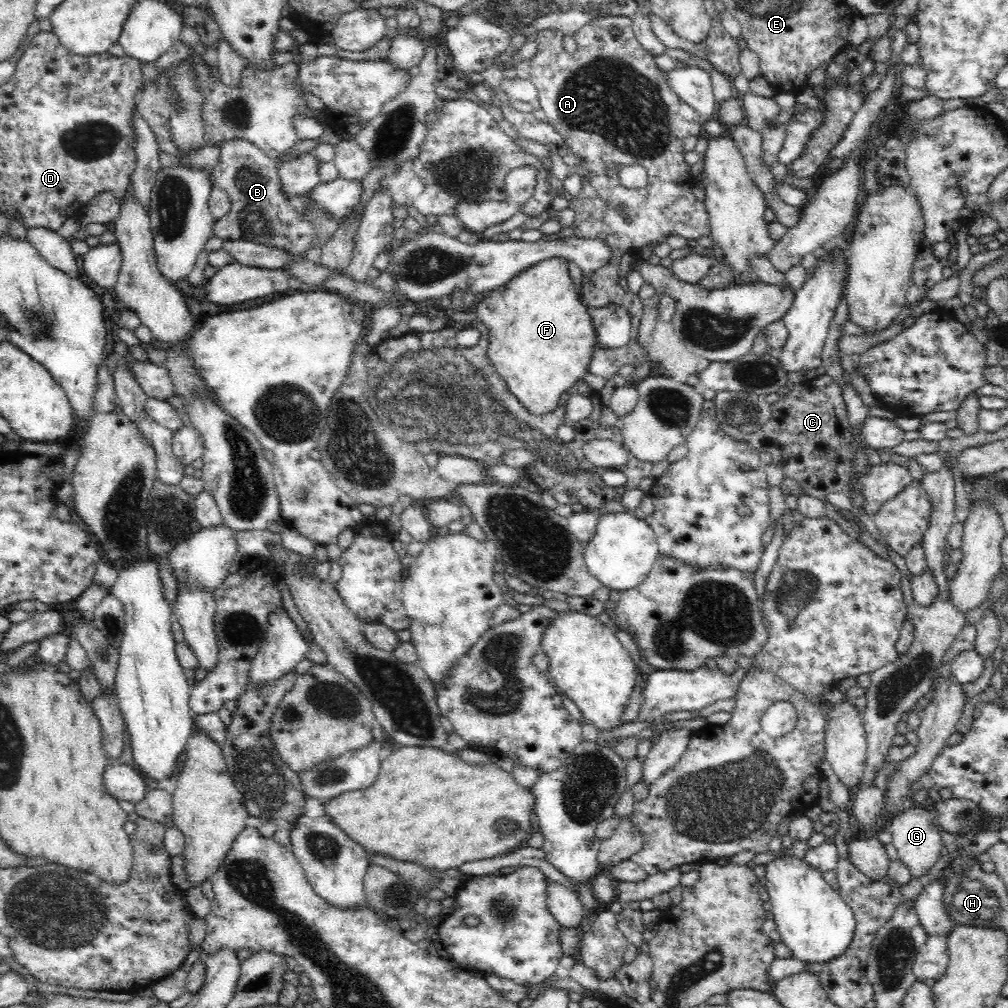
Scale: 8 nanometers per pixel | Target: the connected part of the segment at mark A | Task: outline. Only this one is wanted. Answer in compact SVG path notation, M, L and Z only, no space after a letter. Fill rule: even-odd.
M610 14L594 18L573 34L574 50L567 50L562 42L566 37L561 31L544 29L537 32L535 42L537 52L530 60L517 62L514 71L517 76L529 80L538 89L538 102L549 120L549 125L557 130L570 147L571 154L584 160L582 168L588 170L589 182L583 182L579 195L569 202L575 212L573 220L574 236L603 240L612 250L612 260L608 266L594 272L590 278L582 280L582 301L592 310L599 307L619 306L631 319L630 341L620 348L595 348L587 366L587 372L606 380L618 374L621 366L629 364L635 368L644 362L653 362L649 347L639 344L639 329L643 316L643 304L638 295L625 291L619 286L620 259L625 254L638 252L642 246L664 241L670 234L684 238L700 239L710 234L709 214L705 203L694 198L691 188L695 185L690 174L691 166L684 161L683 139L686 136L704 134L704 120L672 90L667 81L667 71L655 64L655 56L644 49L632 30L632 19L627 16ZM640 164L647 171L649 183L641 189L627 189L620 185L618 172L624 166ZM618 204L626 205L626 214L618 213Z

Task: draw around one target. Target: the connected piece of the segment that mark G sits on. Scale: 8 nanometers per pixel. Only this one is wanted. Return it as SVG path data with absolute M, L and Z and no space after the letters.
M930 797L926 801L934 806L932 810L915 802L913 807L903 810L900 815L896 816L891 822L891 827L888 828L892 834L892 843L897 848L899 858L911 869L912 877L918 879L924 879L927 870L932 868L932 864L938 860L942 848L936 802Z

